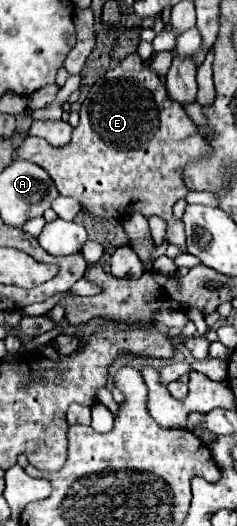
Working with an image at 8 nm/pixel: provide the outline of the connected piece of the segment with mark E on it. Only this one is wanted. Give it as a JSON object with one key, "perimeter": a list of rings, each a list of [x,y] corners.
{"perimeter":[[[138,53],[128,55],[118,67],[110,69],[102,79],[98,79],[92,85],[90,93],[80,105],[80,123],[72,129],[72,139],[68,145],[52,147],[46,139],[28,135],[26,141],[18,147],[20,159],[32,161],[46,169],[52,181],[56,183],[60,195],[80,201],[82,209],[90,215],[116,221],[134,213],[142,213],[144,217],[158,215],[168,223],[168,243],[180,247],[186,245],[186,235],[182,221],[173,216],[172,205],[190,193],[190,189],[184,183],[186,163],[208,155],[212,155],[210,143],[190,121],[184,107],[168,99],[166,87],[160,83],[158,75],[150,71],[150,67],[140,59]]]}

